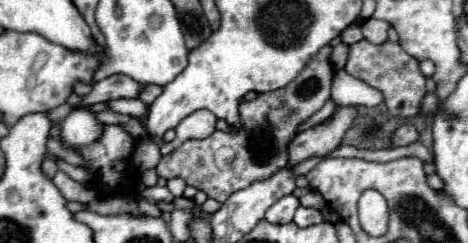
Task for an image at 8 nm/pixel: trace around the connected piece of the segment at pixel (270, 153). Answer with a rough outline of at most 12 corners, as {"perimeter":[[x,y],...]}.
{"perimeter":[[332,46],[242,128],[186,140],[156,166],[210,198],[288,166],[296,128],[330,98]]}

